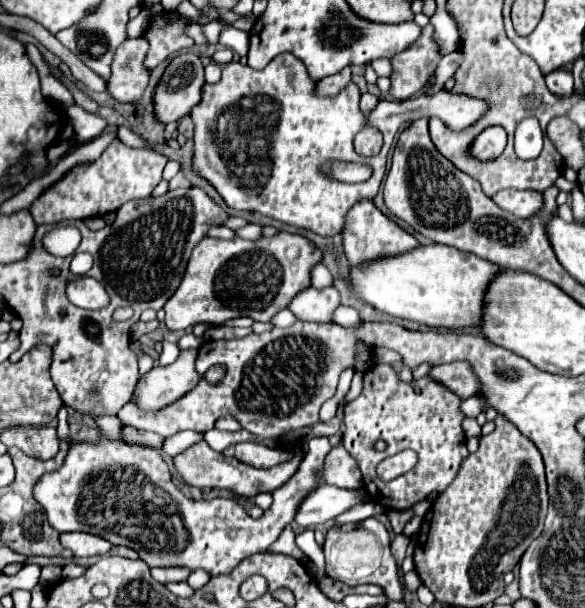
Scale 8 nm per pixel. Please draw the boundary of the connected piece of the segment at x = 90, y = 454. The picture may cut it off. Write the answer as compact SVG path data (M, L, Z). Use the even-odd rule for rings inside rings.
M94 415L92 419L96 421L98 429L102 429L98 441L74 441L62 467L52 473L44 473L34 485L34 499L46 511L50 525L60 533L86 531L104 537L112 545L126 545L138 551L140 559L150 567L188 567L192 571L206 569L212 577L230 573L230 569L234 569L234 565L238 565L242 559L258 551L266 551L280 537L284 527L294 521L294 505L298 505L298 497L302 497L306 489L320 483L318 477L314 477L314 469L322 467L322 461L330 451L328 437L310 439L308 453L300 461L294 477L274 491L272 507L266 509L260 519L252 519L246 509L232 499L194 501L184 497L182 491L172 483L170 469L158 449L126 441L122 437L124 423L116 415Z

